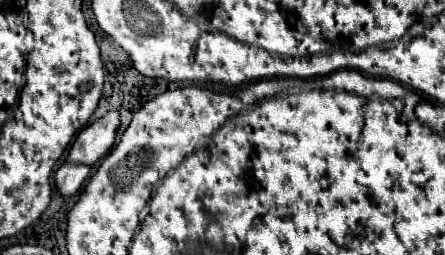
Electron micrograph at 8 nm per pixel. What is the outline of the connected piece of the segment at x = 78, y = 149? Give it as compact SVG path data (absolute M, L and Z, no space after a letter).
M111 110L77 134L67 160L69 162L77 160L81 164L93 166L99 158L103 158L111 150L117 128L119 128L119 112Z

